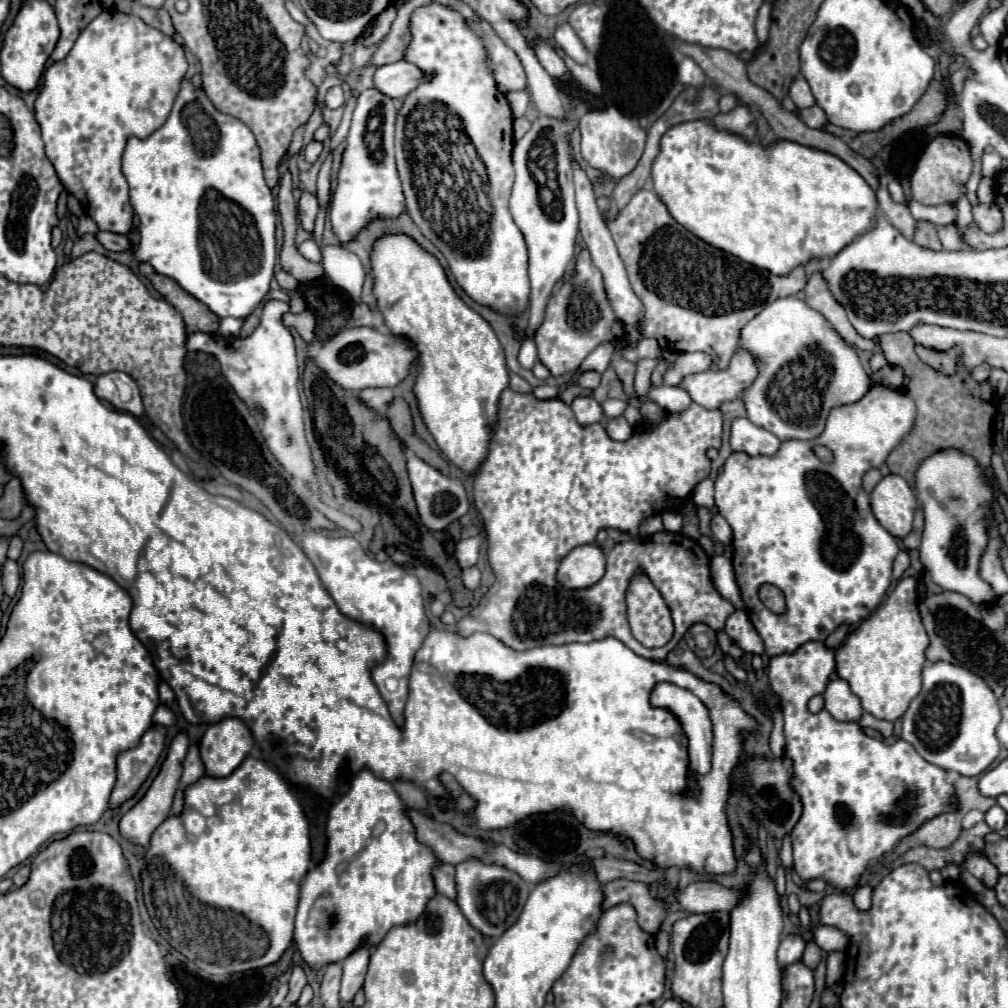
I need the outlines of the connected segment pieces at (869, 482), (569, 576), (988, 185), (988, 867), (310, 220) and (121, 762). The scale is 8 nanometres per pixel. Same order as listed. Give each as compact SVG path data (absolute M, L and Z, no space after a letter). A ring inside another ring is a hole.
M869 469L869 471L863 475L863 489L865 489L865 493L871 493L873 487L877 485L877 481L881 481L879 469Z
M595 545L573 549L557 569L557 581L565 589L587 589L605 573L605 555Z
M982 177L980 180L980 185L977 190L977 197L980 203L991 203L994 200L995 192L994 192L994 183L993 178L990 177Z
M969 855L969 859L965 861L965 867L967 871L977 877L985 887L993 889L997 885L997 879L999 879L999 873L995 869L993 863L989 863L985 857L981 855Z
M303 191L301 199L299 199L299 213L297 213L299 225L301 225L305 231L313 233L317 213L319 213L319 201L317 201L317 197L315 197L313 193Z
M151 725L141 737L139 745L117 755L117 781L111 791L109 809L117 809L129 801L143 785L153 765L165 749L165 727Z

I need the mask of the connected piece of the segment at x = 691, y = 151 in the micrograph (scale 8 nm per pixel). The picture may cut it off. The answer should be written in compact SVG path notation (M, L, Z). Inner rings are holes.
M689 121L669 129L661 139L661 151L653 163L651 179L655 193L685 229L705 243L773 275L789 275L811 259L835 257L857 235L873 229L879 207L869 183L839 157L805 149L791 141L775 141L767 147L747 143L741 137L713 129L709 121Z

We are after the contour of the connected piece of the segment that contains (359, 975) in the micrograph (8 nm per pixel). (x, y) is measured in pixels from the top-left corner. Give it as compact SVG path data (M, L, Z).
M367 945L357 949L357 953L351 953L343 961L343 977L341 977L341 991L339 991L341 1001L345 1001L345 1003L353 1001L355 993L363 987L367 965L369 965L369 947Z

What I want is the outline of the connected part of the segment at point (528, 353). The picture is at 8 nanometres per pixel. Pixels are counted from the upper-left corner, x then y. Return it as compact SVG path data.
M525 339L521 343L521 351L519 351L519 363L525 367L525 369L531 369L537 361L537 349L533 345L531 339Z

